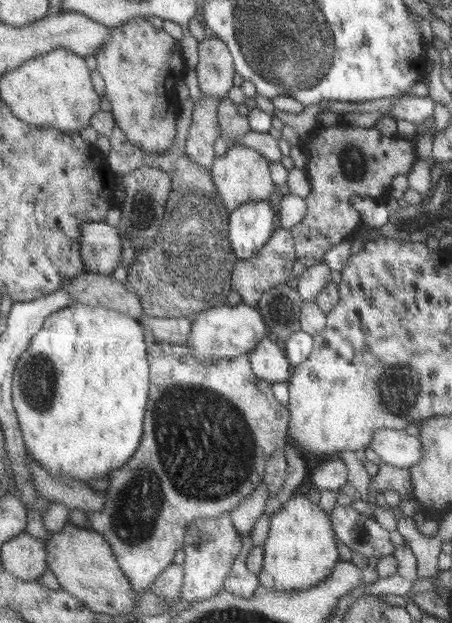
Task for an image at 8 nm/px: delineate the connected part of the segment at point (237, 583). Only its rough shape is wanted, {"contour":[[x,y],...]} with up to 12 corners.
{"contour":[[249,535],[224,589],[238,595],[256,594],[258,574],[247,568],[247,558],[255,545]]}

